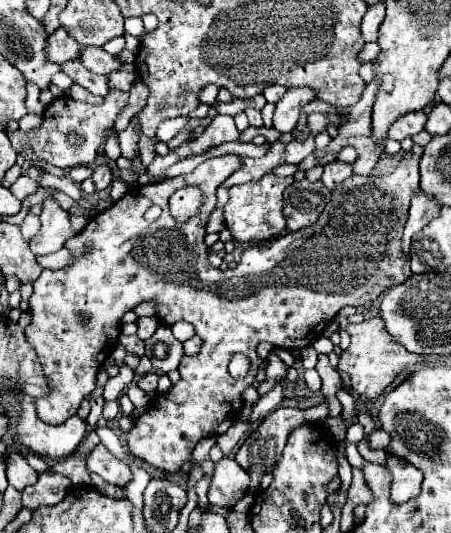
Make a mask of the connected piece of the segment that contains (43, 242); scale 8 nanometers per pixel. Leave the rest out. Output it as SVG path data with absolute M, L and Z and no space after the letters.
M44 200L42 206L44 206L42 216L40 216L42 228L40 228L38 236L34 236L30 240L30 250L36 256L52 254L52 252L60 250L66 244L66 240L70 240L74 236L70 216L56 204L56 200Z

